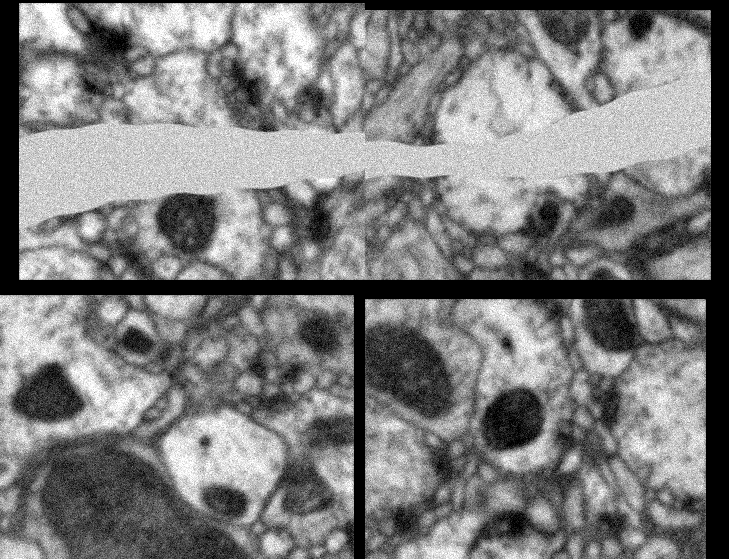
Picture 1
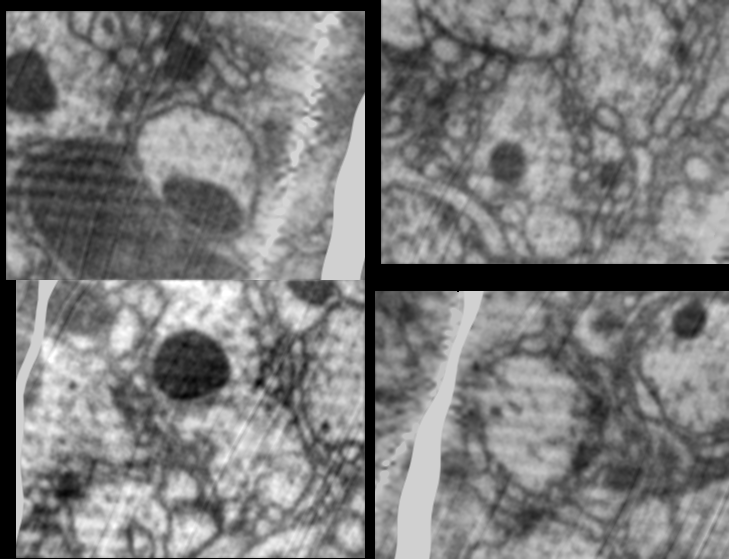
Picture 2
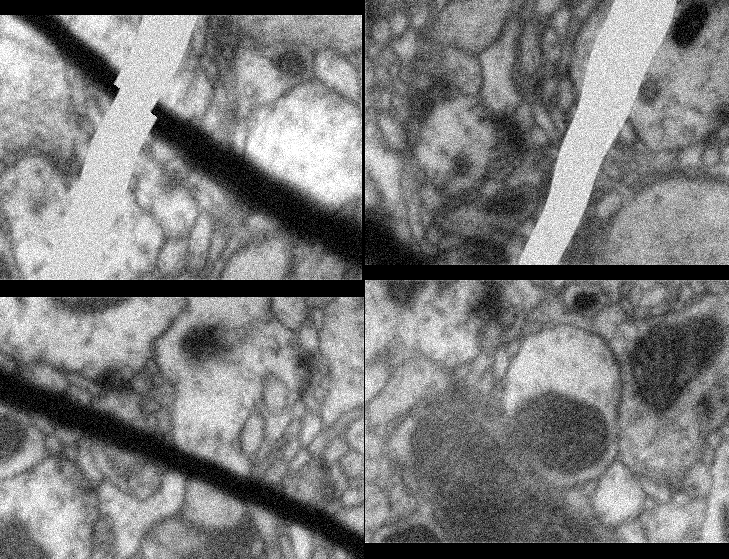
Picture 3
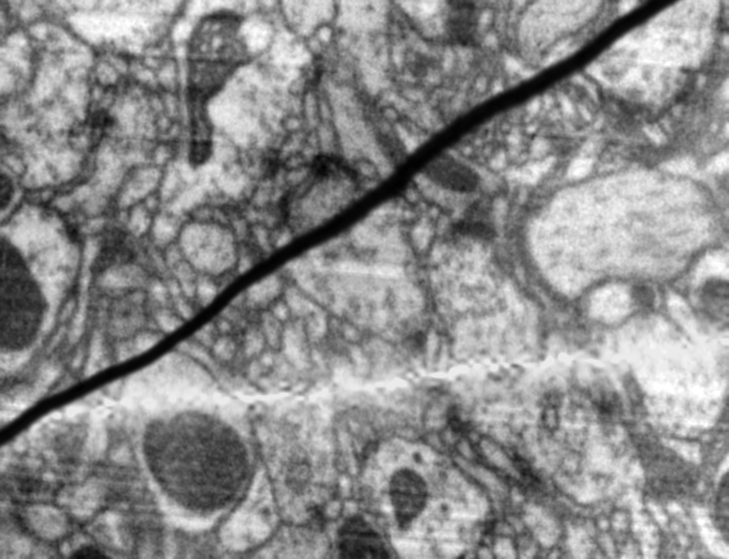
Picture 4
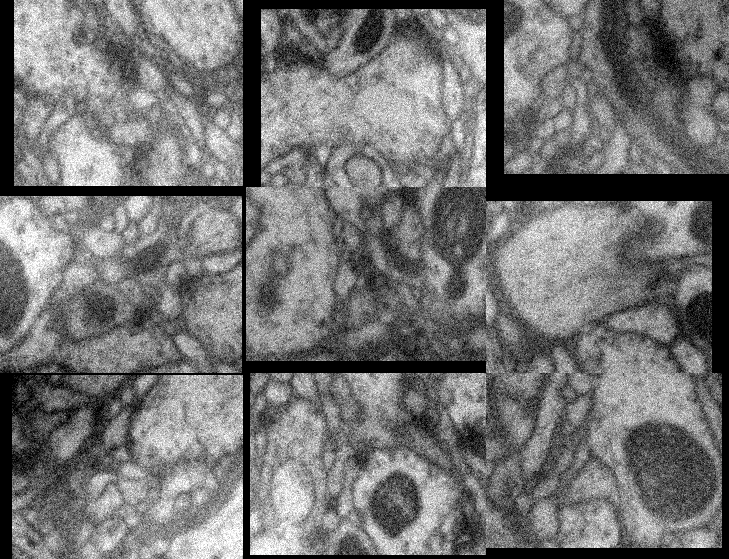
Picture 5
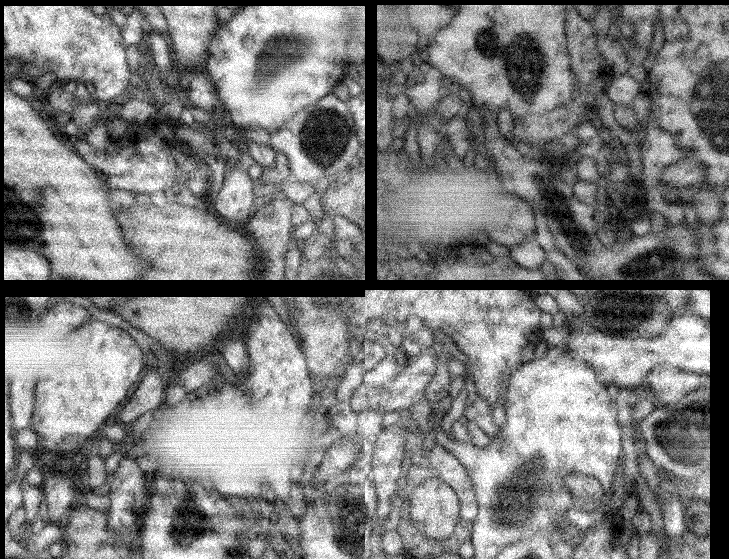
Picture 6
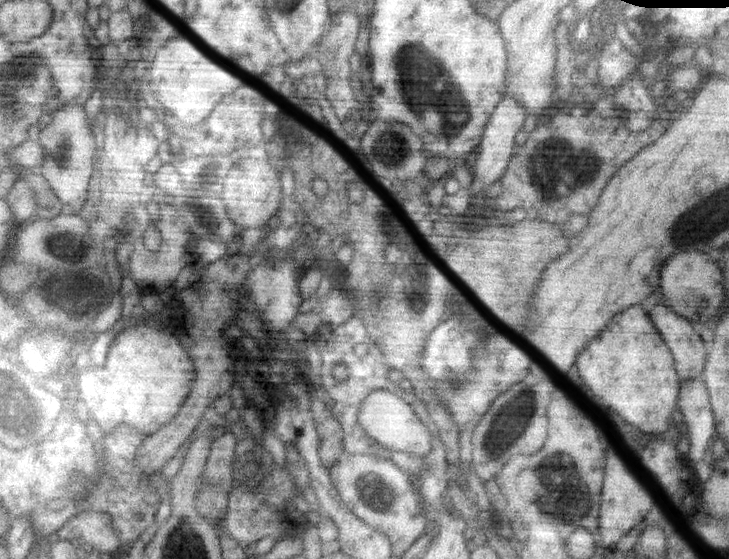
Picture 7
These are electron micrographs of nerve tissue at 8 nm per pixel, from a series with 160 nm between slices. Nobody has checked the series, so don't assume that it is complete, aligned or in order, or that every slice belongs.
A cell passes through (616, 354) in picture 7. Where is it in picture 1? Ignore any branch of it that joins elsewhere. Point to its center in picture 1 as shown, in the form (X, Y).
(683, 422)

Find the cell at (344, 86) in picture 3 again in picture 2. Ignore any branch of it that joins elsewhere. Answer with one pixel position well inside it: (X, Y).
(352, 287)

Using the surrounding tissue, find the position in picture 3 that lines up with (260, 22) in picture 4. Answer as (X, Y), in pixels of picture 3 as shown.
(243, 324)

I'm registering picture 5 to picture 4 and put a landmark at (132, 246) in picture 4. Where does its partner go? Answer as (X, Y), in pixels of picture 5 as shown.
(132, 241)

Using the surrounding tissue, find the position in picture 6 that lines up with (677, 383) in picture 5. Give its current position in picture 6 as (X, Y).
(511, 404)

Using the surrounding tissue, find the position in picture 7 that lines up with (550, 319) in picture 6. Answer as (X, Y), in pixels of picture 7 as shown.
(167, 300)

